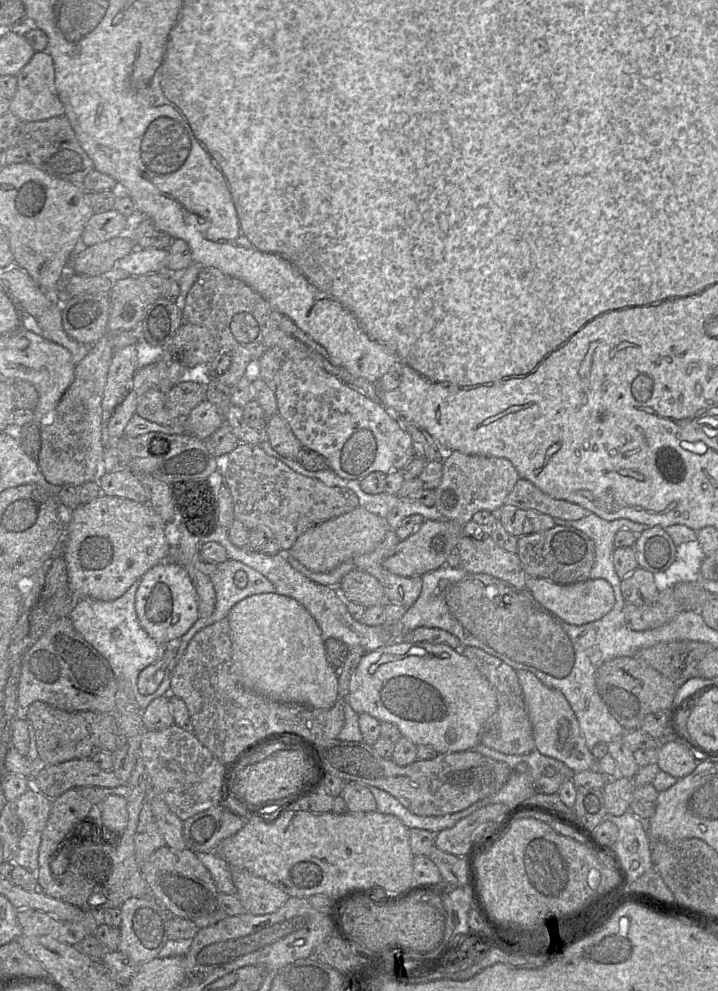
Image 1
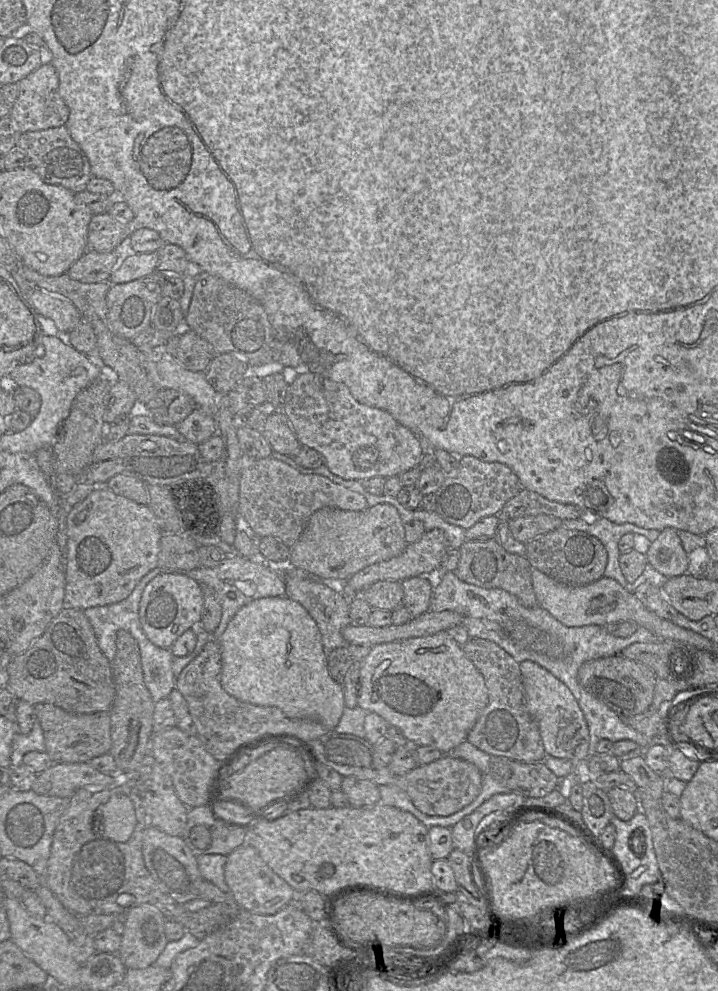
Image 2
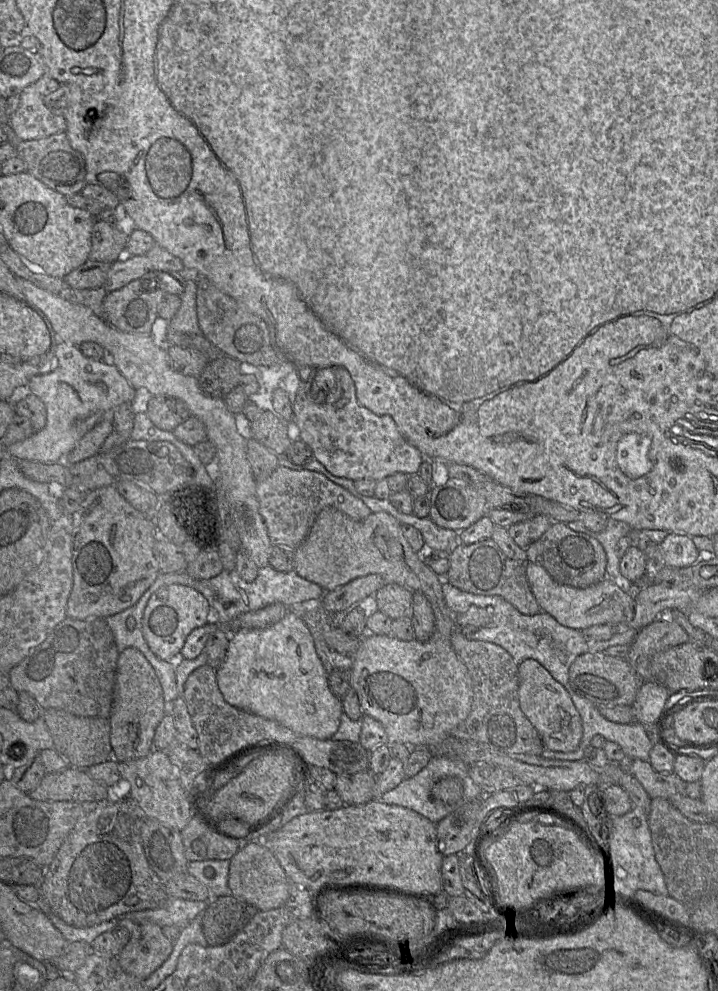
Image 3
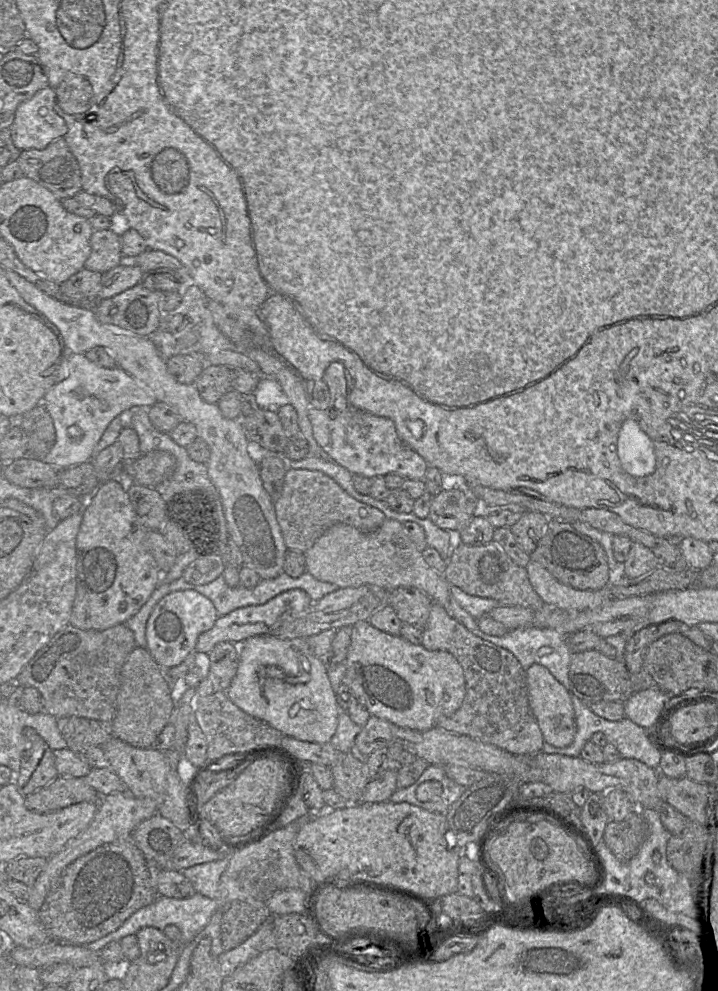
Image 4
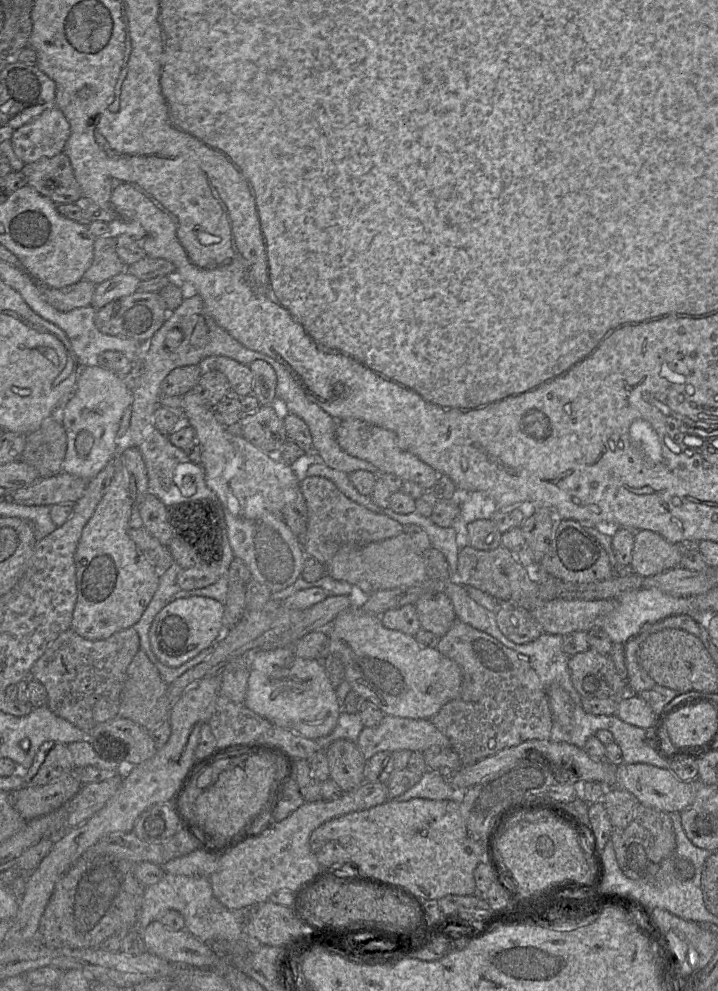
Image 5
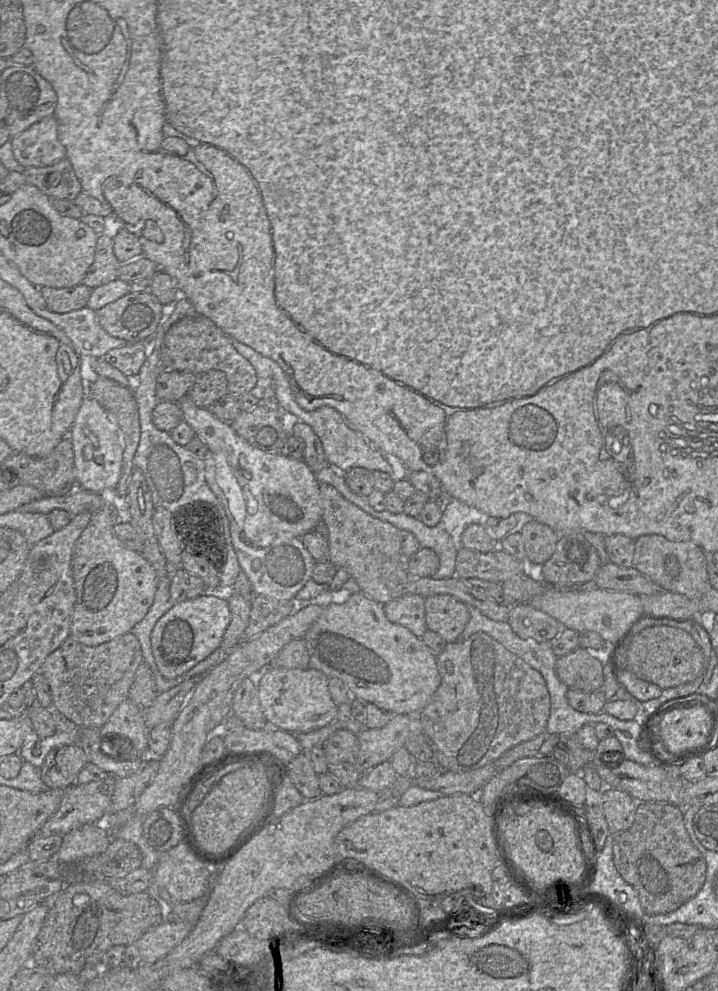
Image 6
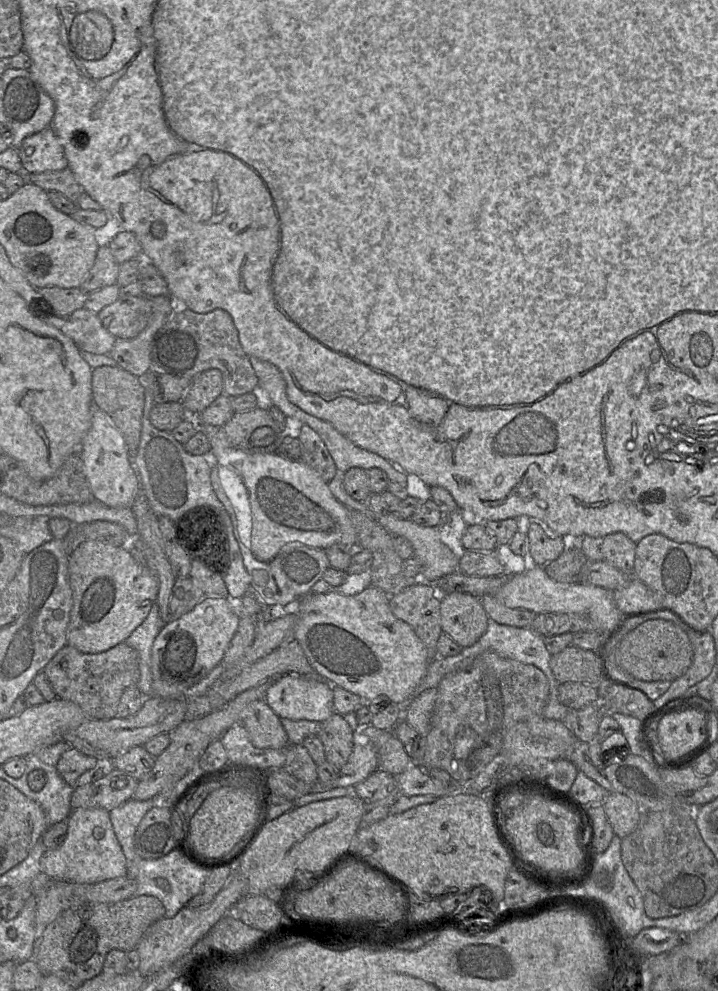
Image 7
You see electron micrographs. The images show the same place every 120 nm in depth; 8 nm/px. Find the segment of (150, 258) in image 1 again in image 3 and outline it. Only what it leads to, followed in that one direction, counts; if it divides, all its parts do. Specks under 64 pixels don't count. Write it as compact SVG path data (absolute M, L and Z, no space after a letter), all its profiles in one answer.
M124 249L119 259L112 263L103 287L109 293L140 279L146 273L149 273L149 260L146 255L131 255Z

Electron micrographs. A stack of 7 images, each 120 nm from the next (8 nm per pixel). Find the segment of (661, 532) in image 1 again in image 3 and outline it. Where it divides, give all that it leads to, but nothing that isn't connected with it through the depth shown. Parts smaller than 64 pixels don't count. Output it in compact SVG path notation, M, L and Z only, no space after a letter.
M669 533L659 544L665 567L685 568L700 560L701 554L691 537Z

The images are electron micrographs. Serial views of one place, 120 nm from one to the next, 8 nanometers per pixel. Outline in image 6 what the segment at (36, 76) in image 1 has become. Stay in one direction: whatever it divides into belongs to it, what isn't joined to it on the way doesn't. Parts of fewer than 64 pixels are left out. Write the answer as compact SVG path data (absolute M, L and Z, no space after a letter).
M54 115L32 124L11 139L15 159L24 167L46 167L66 157L66 149L58 138Z

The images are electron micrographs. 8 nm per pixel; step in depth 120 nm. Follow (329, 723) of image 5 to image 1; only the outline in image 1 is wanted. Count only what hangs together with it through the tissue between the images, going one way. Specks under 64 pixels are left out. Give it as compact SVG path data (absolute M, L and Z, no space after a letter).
M263 593L238 602L228 614L232 673L244 688L269 699L327 709L340 698L338 672L329 663L321 629L294 598Z

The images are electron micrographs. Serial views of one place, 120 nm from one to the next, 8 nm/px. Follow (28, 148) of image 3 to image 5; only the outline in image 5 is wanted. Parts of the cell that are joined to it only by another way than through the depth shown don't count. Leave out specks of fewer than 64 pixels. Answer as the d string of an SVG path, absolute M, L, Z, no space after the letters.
M65 152L26 163L21 171L28 185L56 204L75 203L82 195L70 159Z

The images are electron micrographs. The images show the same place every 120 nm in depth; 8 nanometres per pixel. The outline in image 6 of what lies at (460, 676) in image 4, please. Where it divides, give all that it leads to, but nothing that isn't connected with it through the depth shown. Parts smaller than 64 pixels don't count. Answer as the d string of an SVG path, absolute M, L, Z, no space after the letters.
M362 592L352 594L343 604L331 603L303 637L306 641L310 668L324 673L328 678L341 679L352 697L373 703L393 714L418 714L432 699L440 685L437 656L408 628L390 622L384 605Z

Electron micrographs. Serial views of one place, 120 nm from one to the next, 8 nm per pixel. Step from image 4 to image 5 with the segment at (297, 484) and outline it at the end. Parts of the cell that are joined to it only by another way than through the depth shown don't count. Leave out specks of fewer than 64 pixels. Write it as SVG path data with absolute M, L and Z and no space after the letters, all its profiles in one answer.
M306 476L299 483L308 511L308 523L300 544L306 554L327 565L344 545L367 545L403 532L403 526L385 514L375 513L345 496L321 476Z

